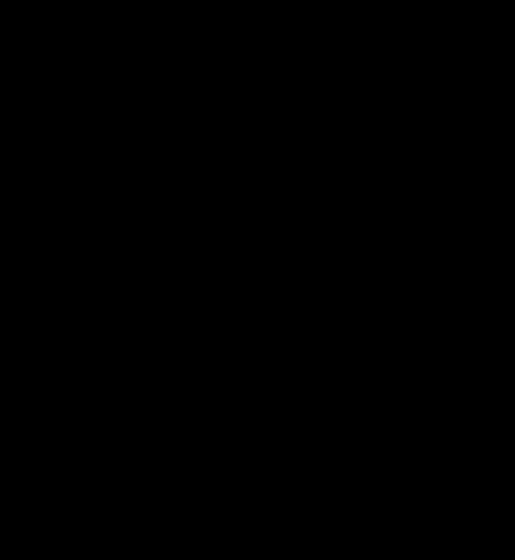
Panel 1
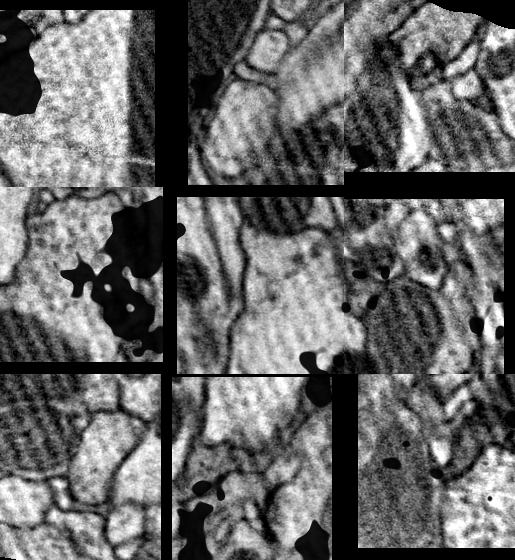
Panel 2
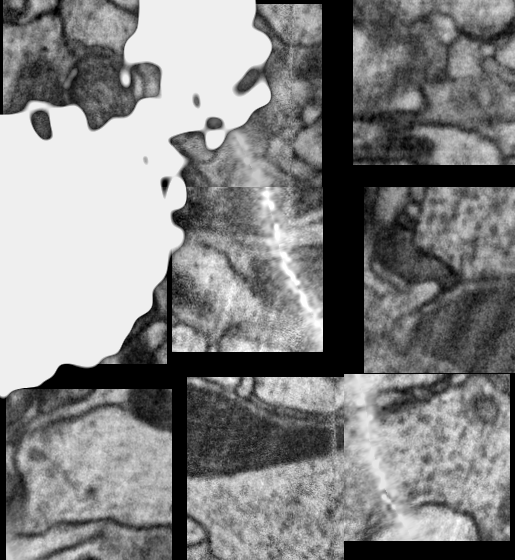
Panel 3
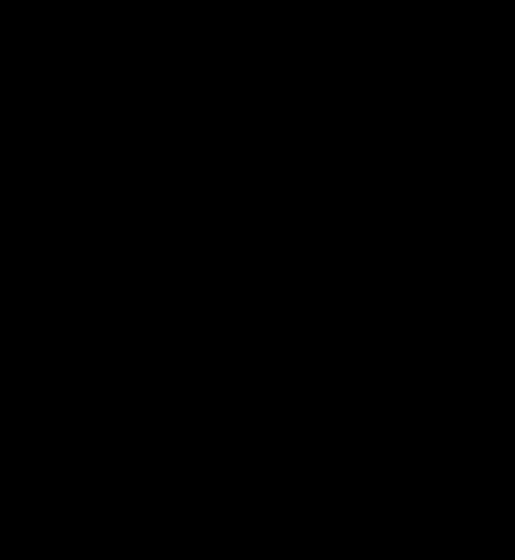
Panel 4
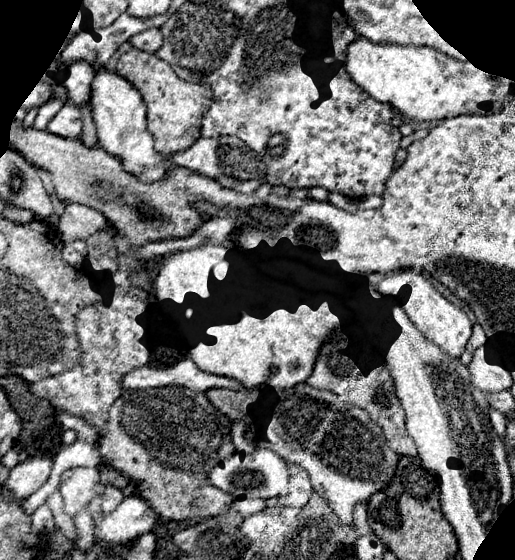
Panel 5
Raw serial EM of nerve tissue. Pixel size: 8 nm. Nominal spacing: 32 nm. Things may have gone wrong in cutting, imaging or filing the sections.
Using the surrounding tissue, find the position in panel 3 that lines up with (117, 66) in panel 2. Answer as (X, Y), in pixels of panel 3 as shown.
(244, 482)

